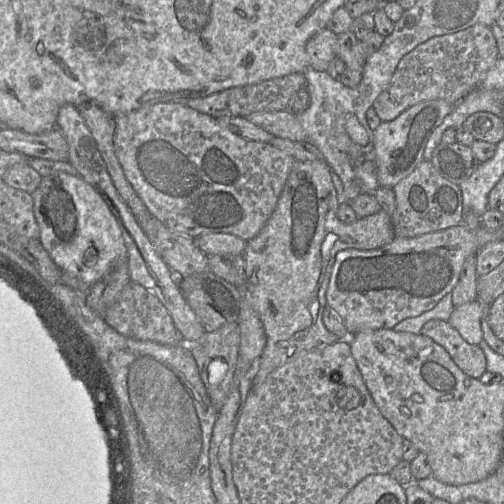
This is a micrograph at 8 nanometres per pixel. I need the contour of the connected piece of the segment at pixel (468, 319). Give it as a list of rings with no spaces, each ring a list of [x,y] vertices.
[[[476,299],[454,308],[448,322],[467,343],[478,345],[483,340],[481,328],[482,315],[483,306]]]

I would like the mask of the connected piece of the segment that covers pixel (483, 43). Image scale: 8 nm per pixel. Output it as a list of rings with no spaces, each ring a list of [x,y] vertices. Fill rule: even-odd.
[[[482,24],[453,34],[432,37],[401,58],[390,82],[372,107],[382,122],[388,122],[423,101],[443,99],[457,104],[479,87],[498,58],[497,42],[491,27]]]

